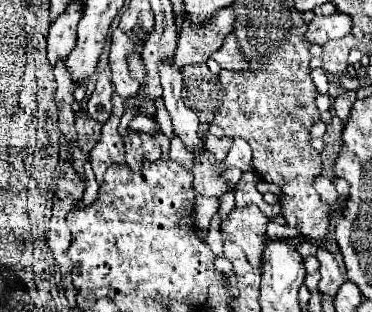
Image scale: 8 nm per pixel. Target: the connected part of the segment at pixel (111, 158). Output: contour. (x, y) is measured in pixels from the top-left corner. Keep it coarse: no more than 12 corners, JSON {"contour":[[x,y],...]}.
{"contour":[[112,94],[112,116],[90,152],[92,170],[102,184],[106,168],[124,164],[118,122],[124,102]]}

